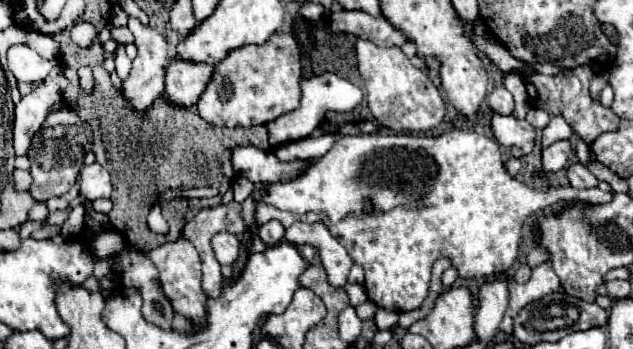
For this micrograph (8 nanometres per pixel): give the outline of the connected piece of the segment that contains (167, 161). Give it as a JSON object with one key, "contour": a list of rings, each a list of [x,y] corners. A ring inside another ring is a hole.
{"contour":[[[62,32],[58,36],[54,36],[62,48],[60,48],[60,60],[66,68],[66,76],[70,80],[66,92],[64,92],[64,102],[76,112],[80,118],[86,118],[86,122],[92,128],[94,134],[94,148],[92,152],[96,154],[96,160],[110,172],[112,176],[112,210],[108,214],[110,218],[110,226],[114,226],[118,232],[124,234],[124,238],[128,240],[130,246],[134,246],[136,250],[152,250],[158,248],[160,244],[174,240],[168,236],[160,236],[150,232],[150,228],[146,226],[146,214],[150,212],[156,196],[160,192],[164,192],[164,188],[194,188],[194,186],[216,186],[216,188],[224,188],[228,186],[228,182],[232,182],[232,178],[236,176],[230,156],[234,152],[234,148],[238,146],[258,146],[260,150],[270,150],[270,144],[266,140],[266,128],[264,126],[250,126],[250,128],[216,128],[206,124],[194,108],[182,108],[182,106],[174,106],[170,104],[166,98],[158,98],[158,102],[154,102],[154,106],[150,106],[150,110],[144,110],[142,114],[138,114],[138,110],[134,110],[130,106],[130,102],[126,102],[126,96],[122,94],[120,88],[114,88],[110,74],[104,70],[102,66],[102,44],[98,40],[94,40],[88,48],[80,48],[78,44],[74,44],[68,36],[68,32]],[[80,66],[90,66],[94,72],[94,88],[92,92],[86,92],[80,88],[80,78],[76,74],[76,70]]]}

